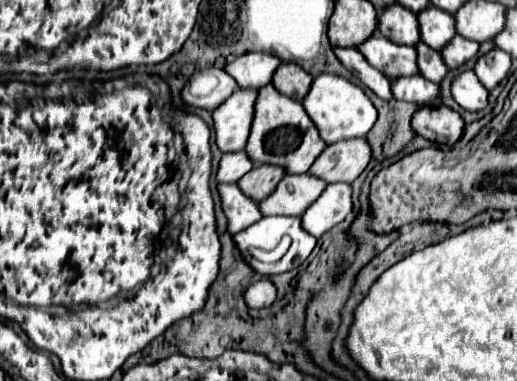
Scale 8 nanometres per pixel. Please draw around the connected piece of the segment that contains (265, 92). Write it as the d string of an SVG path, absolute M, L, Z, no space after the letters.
M265 85L259 89L257 97L257 113L253 119L253 129L247 141L247 153L255 163L275 163L285 167L287 173L307 173L315 159L325 151L327 143L321 139L315 123L307 115L305 107L291 97L285 97L273 89L273 85Z

